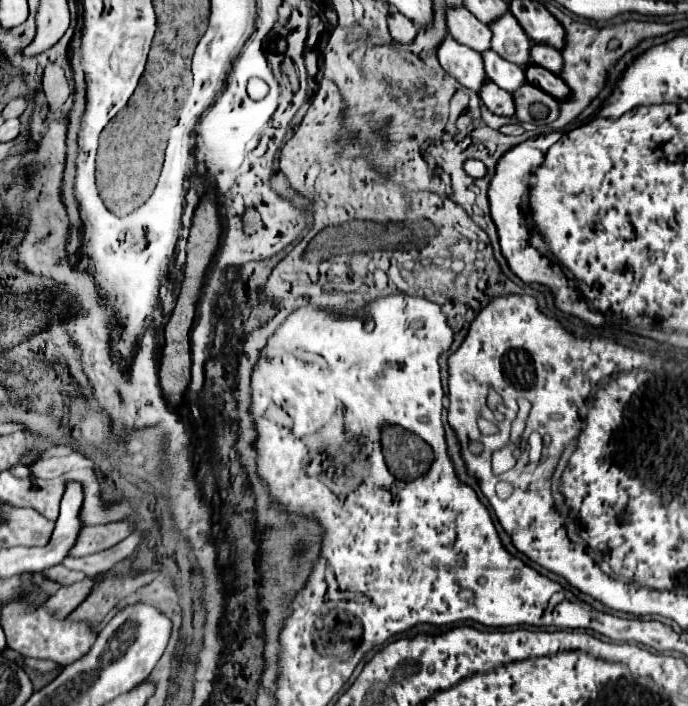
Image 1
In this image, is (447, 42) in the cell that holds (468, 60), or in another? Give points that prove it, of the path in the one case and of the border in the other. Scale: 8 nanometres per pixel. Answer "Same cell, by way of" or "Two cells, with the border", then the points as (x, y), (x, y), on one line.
Same cell, by way of (456, 55)

